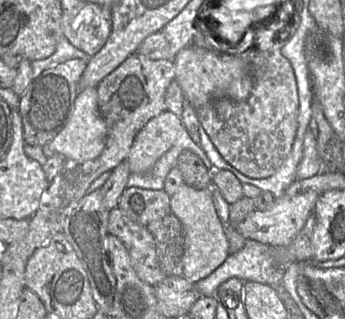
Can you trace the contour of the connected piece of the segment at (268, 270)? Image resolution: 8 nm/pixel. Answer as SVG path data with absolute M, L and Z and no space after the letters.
M246 240L240 251L229 254L216 270L195 285L201 297L215 296L218 287L230 278L278 287L287 266L276 260L275 246Z

